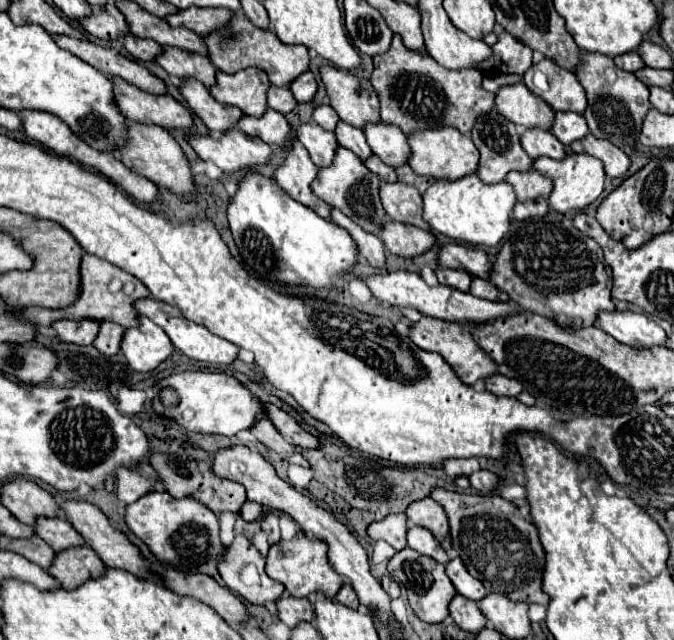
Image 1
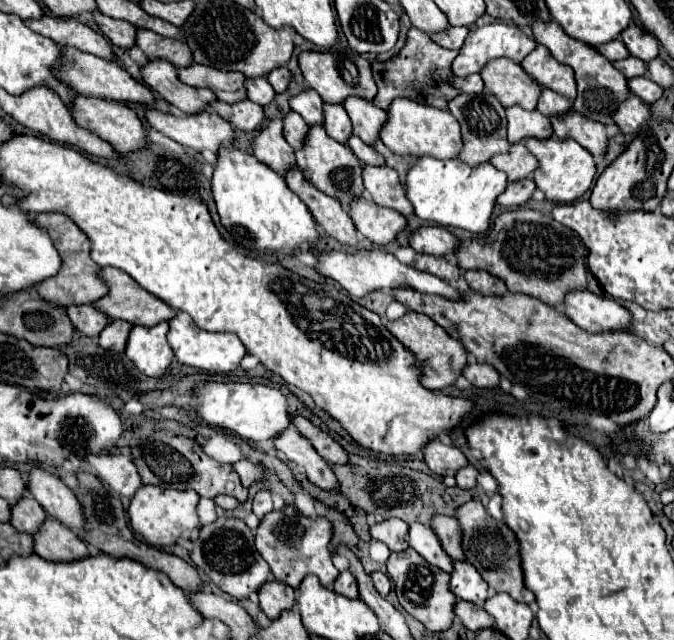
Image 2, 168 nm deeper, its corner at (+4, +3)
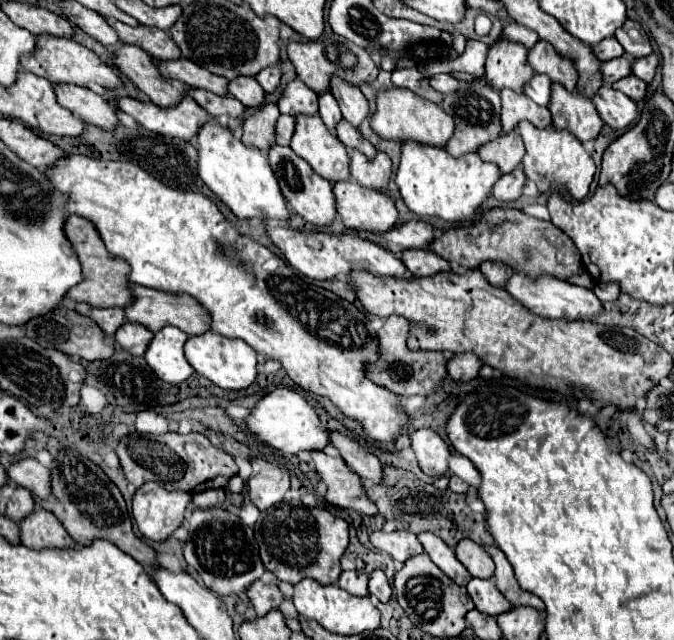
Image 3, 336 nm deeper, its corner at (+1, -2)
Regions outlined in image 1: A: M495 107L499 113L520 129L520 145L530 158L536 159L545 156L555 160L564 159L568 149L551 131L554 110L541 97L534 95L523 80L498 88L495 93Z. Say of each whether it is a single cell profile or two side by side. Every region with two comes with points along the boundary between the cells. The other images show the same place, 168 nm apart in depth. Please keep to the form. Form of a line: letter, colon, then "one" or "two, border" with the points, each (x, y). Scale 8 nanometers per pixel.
A: two, border (520, 129), (538, 126), (550, 130)

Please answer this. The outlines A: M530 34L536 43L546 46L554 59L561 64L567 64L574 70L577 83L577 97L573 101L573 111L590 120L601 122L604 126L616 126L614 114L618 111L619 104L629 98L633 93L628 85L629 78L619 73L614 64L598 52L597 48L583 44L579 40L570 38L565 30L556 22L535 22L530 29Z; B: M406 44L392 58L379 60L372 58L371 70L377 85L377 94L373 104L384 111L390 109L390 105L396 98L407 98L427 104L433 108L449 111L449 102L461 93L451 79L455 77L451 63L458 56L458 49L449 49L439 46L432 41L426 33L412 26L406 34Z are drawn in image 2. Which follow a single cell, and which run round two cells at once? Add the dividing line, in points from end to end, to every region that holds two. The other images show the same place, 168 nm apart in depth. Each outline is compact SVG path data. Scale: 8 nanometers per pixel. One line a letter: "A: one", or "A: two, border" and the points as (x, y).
A: one
B: one

